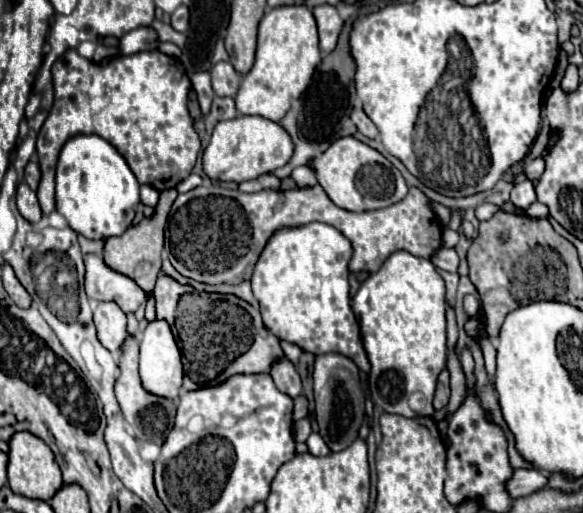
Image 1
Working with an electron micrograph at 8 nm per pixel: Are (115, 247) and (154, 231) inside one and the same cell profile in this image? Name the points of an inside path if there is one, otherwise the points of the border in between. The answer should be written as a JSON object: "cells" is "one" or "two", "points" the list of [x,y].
{"cells":"one","points":[[136,247]]}

